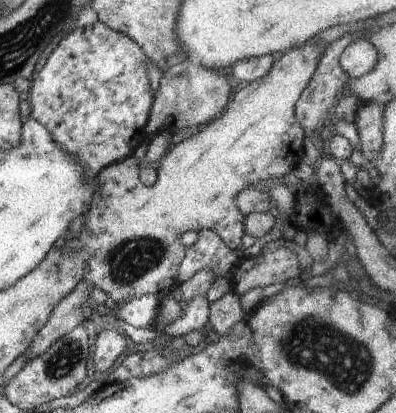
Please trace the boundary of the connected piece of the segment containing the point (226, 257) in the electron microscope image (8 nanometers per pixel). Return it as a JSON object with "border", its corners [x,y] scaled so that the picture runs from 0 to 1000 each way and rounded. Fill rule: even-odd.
{"border":[[[510,554],[497,564],[497,584],[470,600],[452,639],[447,680],[460,688],[510,651],[540,656],[545,673],[571,671],[583,678],[606,630],[606,610],[576,600],[538,557]]]}

